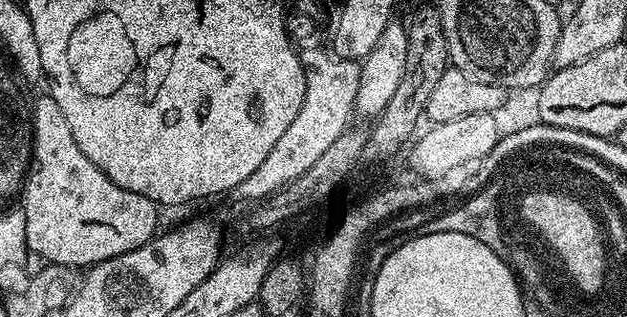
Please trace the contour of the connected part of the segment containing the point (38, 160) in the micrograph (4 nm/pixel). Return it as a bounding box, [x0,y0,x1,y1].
[20,94,159,270]

